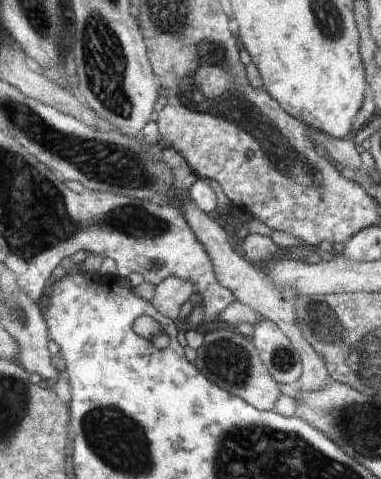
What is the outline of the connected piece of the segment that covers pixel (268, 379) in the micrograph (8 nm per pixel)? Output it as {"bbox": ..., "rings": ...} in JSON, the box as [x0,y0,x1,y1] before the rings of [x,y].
{"bbox":[196,327,281,410],"rings":[[[220,327],[208,331],[204,335],[202,345],[197,349],[196,363],[208,379],[246,400],[246,403],[253,404],[255,408],[272,410],[276,399],[281,395],[278,382],[262,363],[250,337],[240,335],[234,328]]]}

